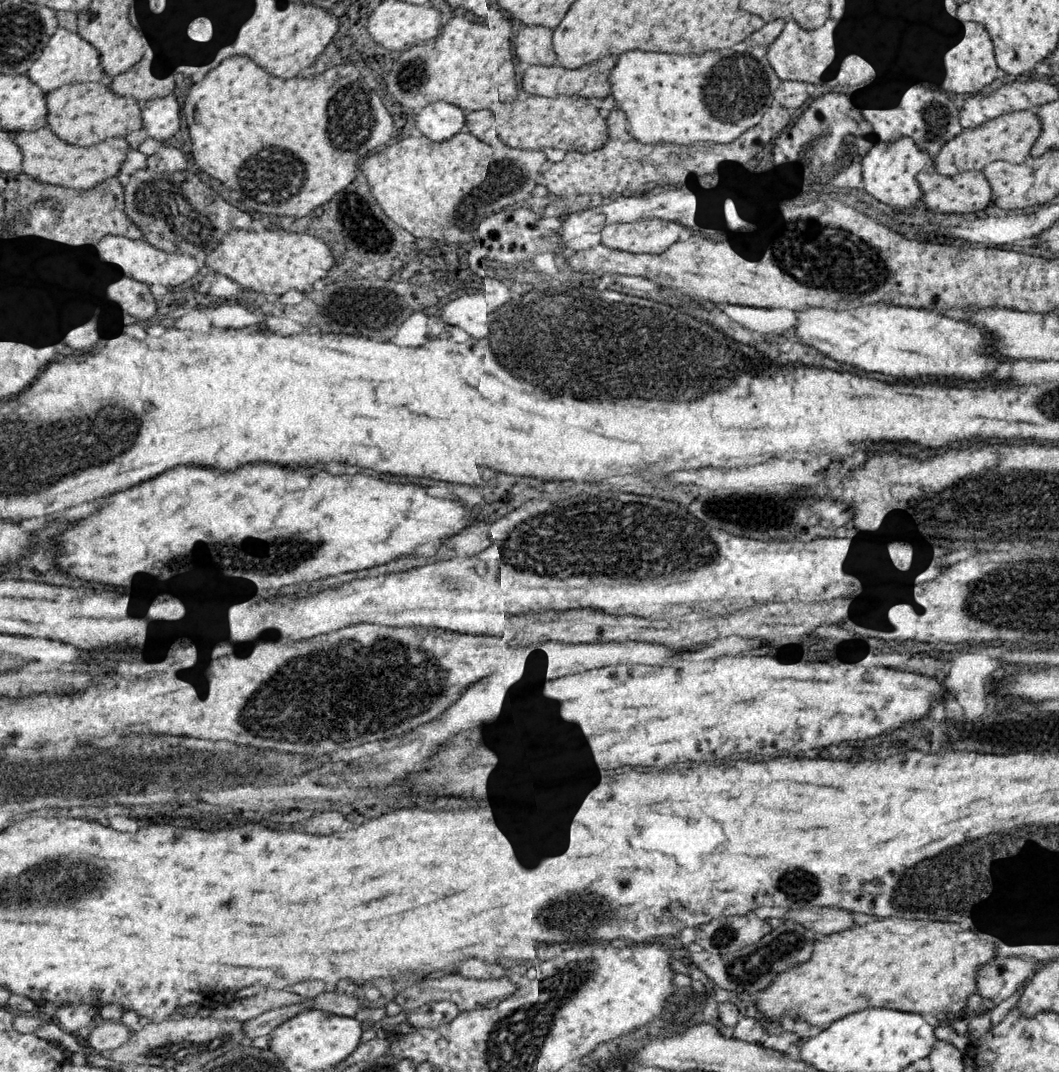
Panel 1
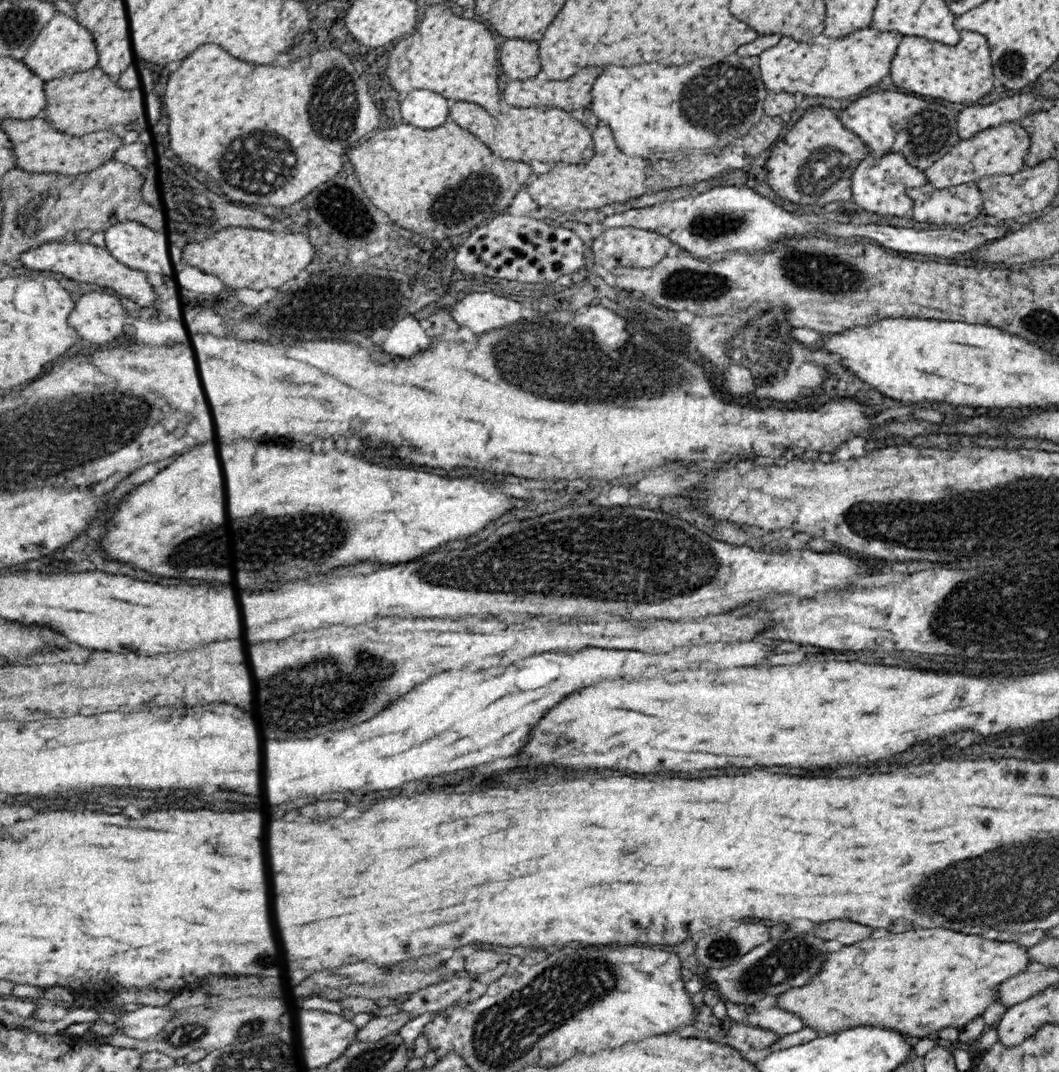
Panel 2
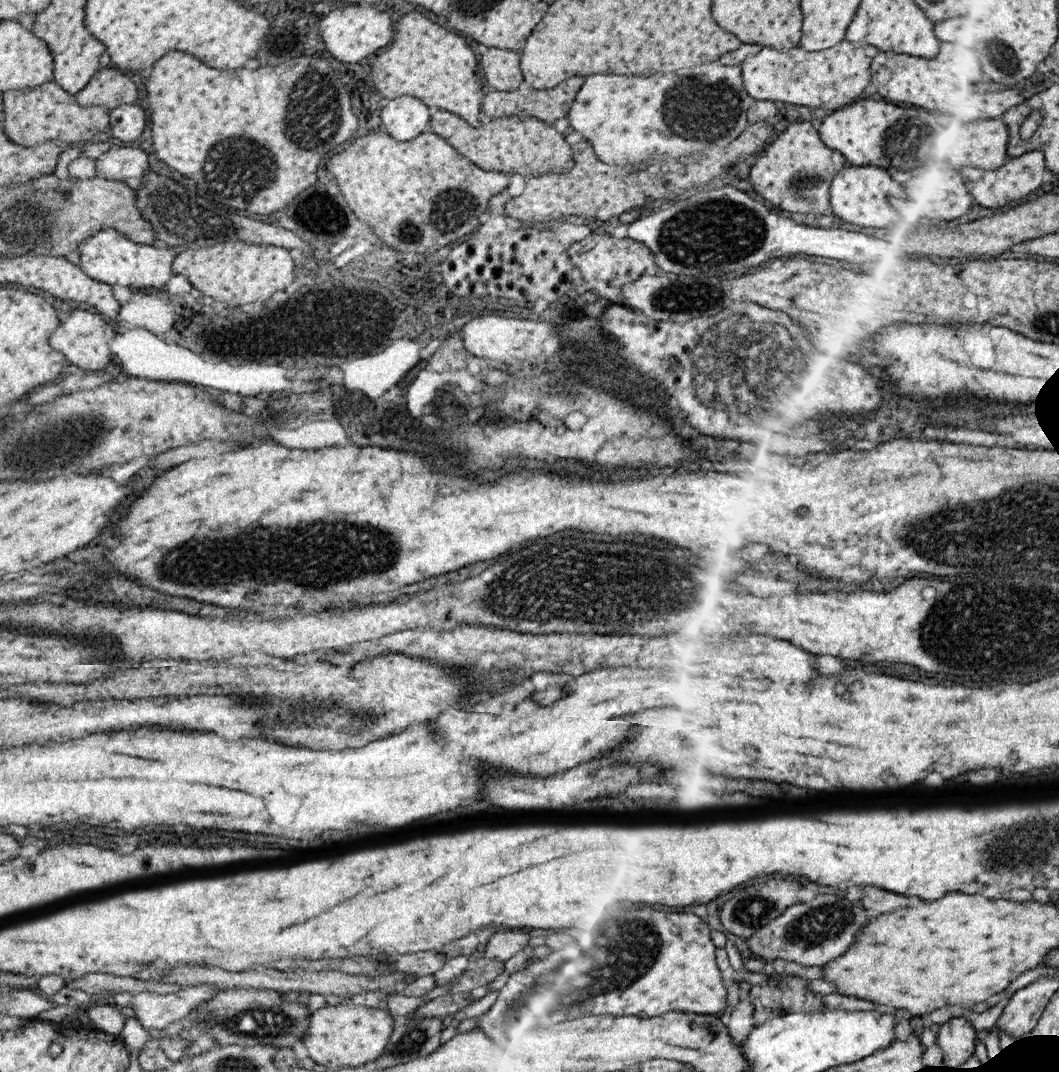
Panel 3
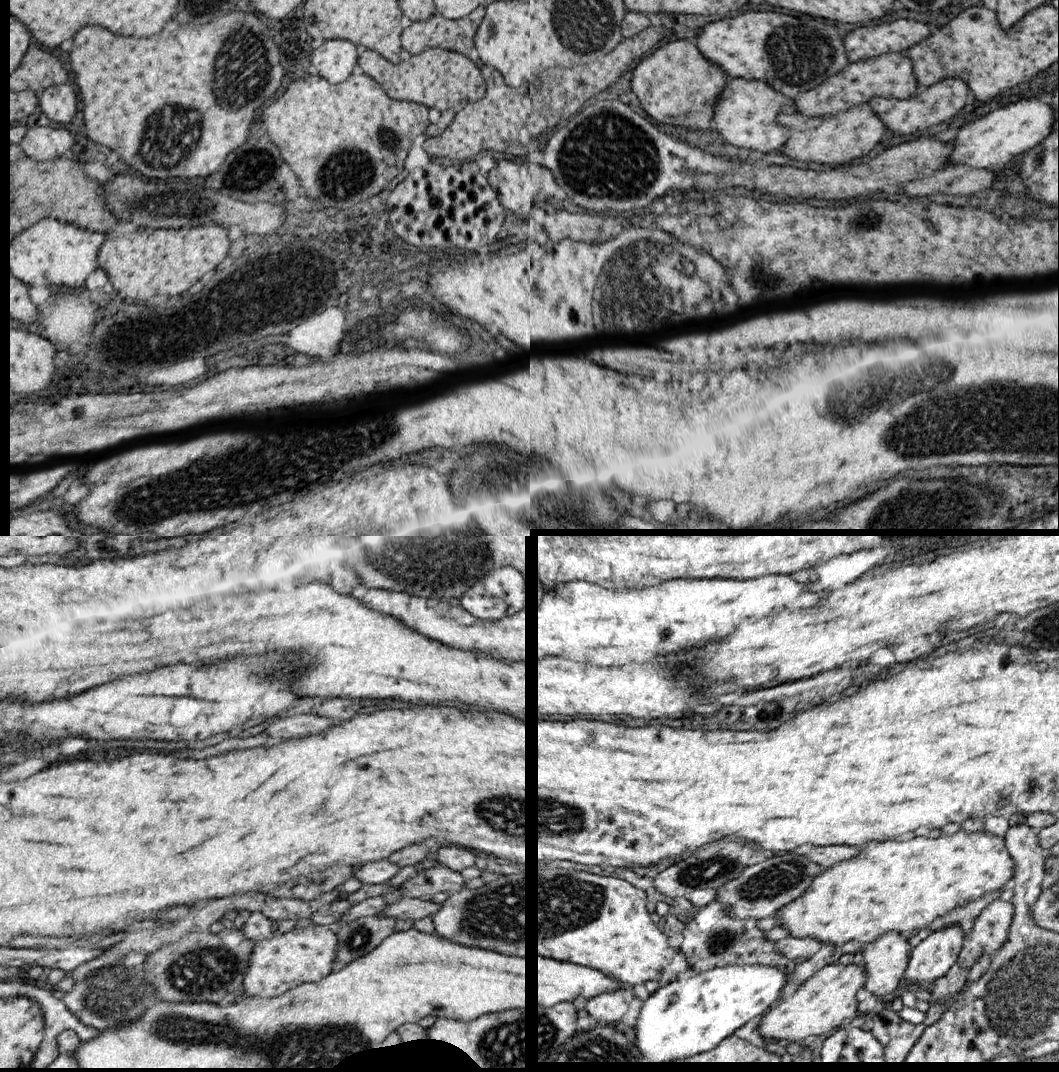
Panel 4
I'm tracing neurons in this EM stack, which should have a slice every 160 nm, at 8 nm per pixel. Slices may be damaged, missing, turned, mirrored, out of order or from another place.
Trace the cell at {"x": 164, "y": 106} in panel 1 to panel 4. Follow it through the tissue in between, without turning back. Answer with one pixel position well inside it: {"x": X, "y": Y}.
{"x": 61, "y": 103}

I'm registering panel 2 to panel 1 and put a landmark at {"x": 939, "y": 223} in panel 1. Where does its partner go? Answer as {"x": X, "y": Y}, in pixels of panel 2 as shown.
{"x": 939, "y": 233}

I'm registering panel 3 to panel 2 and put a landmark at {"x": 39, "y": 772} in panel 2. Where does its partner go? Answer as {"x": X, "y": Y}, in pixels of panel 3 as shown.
{"x": 42, "y": 798}

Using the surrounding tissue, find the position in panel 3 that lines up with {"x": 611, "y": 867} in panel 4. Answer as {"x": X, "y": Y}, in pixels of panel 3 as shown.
{"x": 678, "y": 899}

